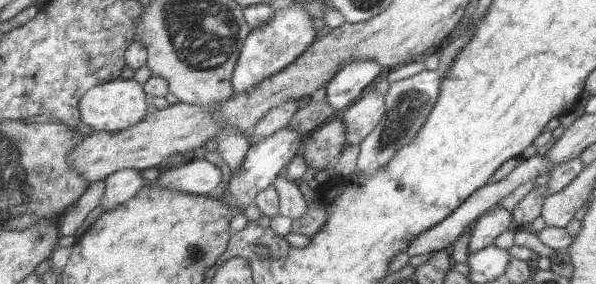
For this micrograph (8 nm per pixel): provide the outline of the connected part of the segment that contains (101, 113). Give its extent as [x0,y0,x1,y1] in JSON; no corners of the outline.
[82,79,149,131]

